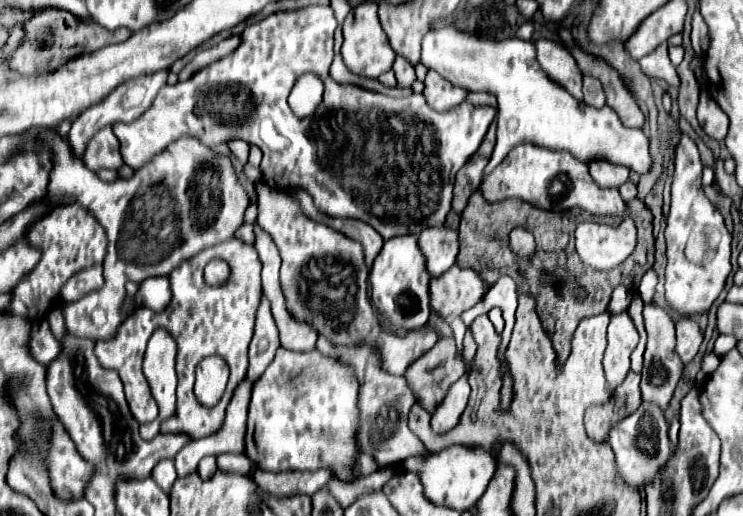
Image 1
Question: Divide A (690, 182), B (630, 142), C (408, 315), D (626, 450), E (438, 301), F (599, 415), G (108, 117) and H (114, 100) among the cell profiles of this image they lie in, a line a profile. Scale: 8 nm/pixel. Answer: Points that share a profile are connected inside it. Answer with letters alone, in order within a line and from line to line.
A
B
C
D
E
F
G H

